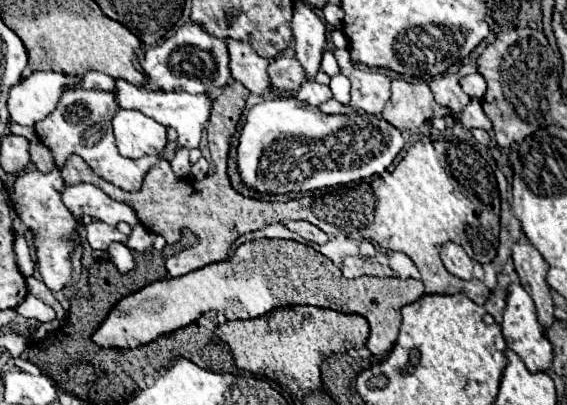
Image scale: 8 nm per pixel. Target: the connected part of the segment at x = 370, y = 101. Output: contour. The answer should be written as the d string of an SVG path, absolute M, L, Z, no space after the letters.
M336 49L334 57L340 65L340 73L346 75L352 83L350 105L354 111L366 111L380 115L388 97L390 97L390 79L382 71L360 71L352 61L346 49Z

